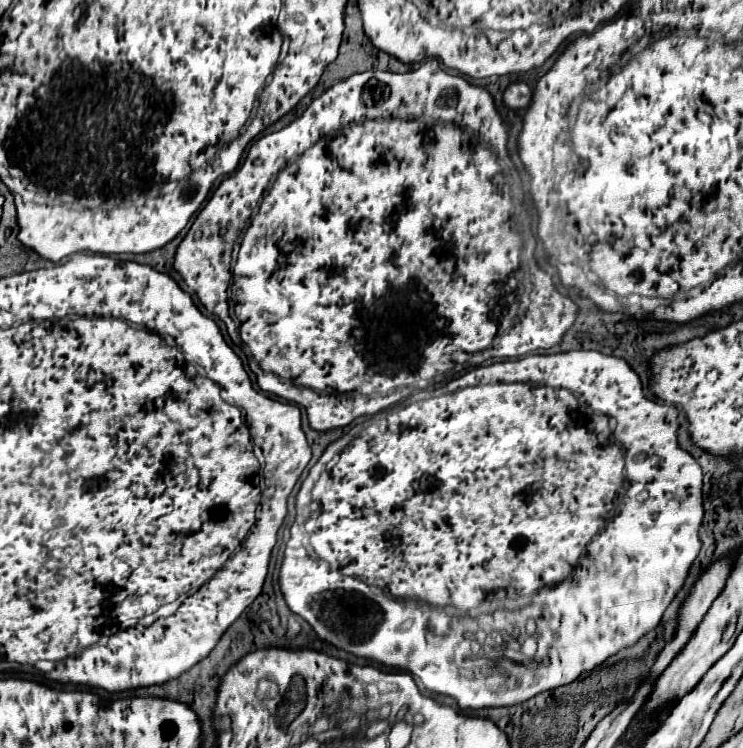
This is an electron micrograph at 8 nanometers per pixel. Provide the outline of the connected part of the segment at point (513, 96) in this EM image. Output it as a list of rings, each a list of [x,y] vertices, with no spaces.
[[[517,82],[517,84],[507,86],[505,92],[503,92],[503,104],[507,108],[511,108],[511,110],[525,108],[529,104],[529,100],[531,100],[531,96],[529,96],[531,92],[529,90],[531,88],[527,84],[523,84],[523,82]]]

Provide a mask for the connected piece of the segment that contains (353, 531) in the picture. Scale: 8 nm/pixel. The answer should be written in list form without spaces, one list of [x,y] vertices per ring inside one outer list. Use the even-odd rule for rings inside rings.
[[[573,350],[573,352],[559,352],[559,354],[529,354],[529,356],[525,356],[525,358],[519,358],[519,360],[505,360],[505,362],[495,362],[495,364],[491,364],[491,366],[483,366],[483,368],[475,368],[475,370],[471,370],[471,372],[467,372],[467,374],[463,374],[463,376],[461,376],[461,378],[455,378],[455,380],[451,380],[451,382],[447,382],[447,384],[445,384],[445,388],[443,388],[443,390],[441,390],[441,392],[445,392],[445,394],[441,394],[441,396],[429,396],[429,398],[425,398],[425,400],[419,400],[419,402],[411,402],[411,404],[407,404],[407,406],[401,406],[401,408],[397,408],[397,410],[391,410],[391,412],[387,412],[387,414],[383,414],[383,416],[381,416],[381,418],[375,418],[375,420],[371,420],[371,422],[369,422],[369,424],[363,424],[363,426],[361,426],[361,428],[359,428],[359,430],[357,430],[357,434],[355,434],[355,436],[352,436],[352,435],[353,435],[353,434],[352,434],[352,433],[349,433],[349,432],[348,432],[348,433],[344,433],[344,434],[343,434],[343,436],[341,436],[341,438],[339,438],[339,440],[335,440],[335,442],[331,442],[331,444],[329,444],[329,446],[327,446],[327,448],[325,448],[325,452],[323,452],[323,456],[321,456],[321,458],[319,458],[319,462],[317,462],[317,464],[315,464],[315,465],[314,465],[314,466],[313,466],[313,467],[312,467],[312,468],[311,468],[311,469],[310,469],[310,471],[309,471],[309,473],[308,473],[308,476],[307,476],[307,477],[306,477],[306,478],[305,478],[305,480],[303,480],[303,482],[302,482],[302,484],[301,484],[301,487],[300,487],[300,490],[299,490],[299,492],[297,492],[297,502],[295,502],[295,510],[296,510],[296,511],[297,511],[297,520],[295,520],[295,524],[293,524],[293,526],[291,526],[291,538],[289,538],[289,542],[287,542],[287,550],[289,550],[289,548],[291,548],[291,550],[295,550],[295,552],[291,552],[291,554],[289,554],[289,552],[287,552],[287,554],[285,554],[285,556],[283,556],[283,562],[281,562],[281,570],[279,570],[279,588],[281,588],[281,592],[283,592],[283,598],[285,598],[285,604],[287,604],[287,606],[289,606],[289,610],[291,610],[291,612],[293,612],[293,614],[297,614],[297,616],[301,616],[301,618],[303,618],[303,620],[307,620],[307,622],[309,622],[309,624],[311,624],[311,626],[313,626],[313,630],[315,630],[315,632],[317,632],[317,636],[319,636],[319,638],[321,638],[321,640],[323,640],[323,642],[331,642],[331,644],[333,644],[333,646],[337,646],[337,648],[343,648],[343,650],[347,650],[347,652],[353,652],[353,654],[355,654],[355,656],[361,656],[361,658],[369,658],[369,660],[375,660],[375,662],[381,662],[381,664],[385,664],[385,666],[393,666],[393,668],[401,668],[401,670],[407,670],[407,672],[409,672],[409,674],[413,674],[413,676],[415,676],[415,678],[419,678],[419,680],[421,680],[421,684],[423,684],[423,686],[425,686],[425,688],[427,688],[427,690],[429,690],[429,692],[437,692],[437,694],[445,694],[445,696],[451,696],[451,698],[455,698],[455,700],[457,700],[457,704],[459,704],[459,706],[461,706],[461,708],[473,708],[473,710],[479,710],[479,708],[497,708],[497,706],[515,706],[515,704],[521,704],[521,702],[527,702],[527,700],[529,700],[529,698],[533,698],[533,696],[535,696],[535,694],[539,694],[539,692],[543,692],[543,690],[553,690],[553,688],[559,688],[559,686],[567,686],[567,684],[571,684],[571,682],[575,682],[575,680],[577,680],[577,678],[579,678],[579,676],[581,676],[581,674],[583,674],[583,672],[589,672],[589,670],[593,670],[593,668],[595,668],[595,666],[599,666],[599,664],[601,664],[601,662],[605,662],[605,660],[607,660],[607,658],[609,658],[609,656],[613,656],[613,654],[617,654],[617,652],[619,652],[619,650],[623,650],[623,648],[627,648],[627,646],[633,646],[633,644],[635,644],[635,642],[637,642],[637,640],[639,640],[639,638],[641,638],[641,636],[645,636],[645,634],[647,634],[647,632],[651,632],[651,630],[655,630],[655,628],[657,628],[657,624],[659,624],[659,622],[661,622],[661,618],[663,618],[663,614],[665,614],[665,610],[667,610],[667,606],[669,606],[669,604],[671,604],[671,602],[673,602],[673,600],[675,600],[675,596],[677,596],[677,594],[679,594],[679,590],[681,590],[681,588],[683,588],[683,584],[685,584],[685,578],[687,578],[687,574],[689,574],[689,568],[691,568],[691,564],[693,564],[693,562],[695,562],[695,558],[697,558],[697,554],[699,554],[699,550],[701,550],[701,538],[699,538],[699,528],[701,528],[701,522],[703,522],[703,494],[701,494],[701,478],[703,478],[703,476],[701,476],[701,466],[699,466],[699,462],[697,462],[697,460],[695,460],[695,458],[693,458],[693,456],[691,456],[691,454],[689,454],[689,452],[687,452],[687,450],[683,450],[683,448],[681,448],[681,446],[679,446],[679,442],[677,442],[677,432],[679,432],[679,426],[681,426],[681,424],[679,424],[679,418],[677,418],[677,408],[675,408],[675,406],[671,406],[671,404],[657,404],[657,402],[653,402],[653,400],[649,400],[649,398],[647,398],[647,396],[645,396],[645,392],[643,392],[643,386],[641,386],[641,378],[639,378],[639,376],[637,376],[637,372],[633,372],[633,368],[629,368],[629,364],[625,364],[625,360],[617,360],[617,358],[615,358],[615,356],[605,356],[605,354],[601,354],[601,352],[581,352],[581,350]],[[311,498],[313,498],[313,500],[315,500],[315,502],[317,502],[317,504],[319,504],[319,516],[313,516],[313,518],[315,518],[315,524],[305,524],[305,532],[307,532],[307,536],[309,536],[309,544],[311,544],[311,548],[313,548],[313,550],[315,550],[315,558],[319,558],[319,560],[323,560],[323,562],[327,562],[327,564],[329,564],[329,568],[331,568],[331,570],[337,570],[337,572],[331,572],[331,570],[329,570],[329,568],[327,568],[327,564],[321,564],[321,562],[319,562],[319,560],[315,560],[315,558],[311,558],[311,556],[309,556],[309,554],[307,554],[307,548],[305,548],[305,544],[303,544],[303,542],[305,542],[305,532],[303,532],[303,522],[305,522],[305,520],[307,520],[307,508],[309,508],[309,504],[311,504]],[[623,502],[625,502],[625,508],[619,508],[619,514],[617,514],[617,516],[615,516],[615,518],[613,518],[613,512],[617,512],[617,504],[623,504]],[[499,590],[511,590],[511,592],[509,592],[509,594],[525,594],[525,596],[535,596],[535,594],[537,594],[537,592],[541,592],[541,594],[537,594],[537,598],[535,598],[535,604],[537,604],[537,600],[539,600],[539,604],[537,604],[537,606],[535,606],[535,624],[537,624],[537,632],[535,632],[535,638],[537,638],[537,656],[535,656],[535,658],[533,658],[533,660],[531,660],[531,662],[529,662],[529,664],[527,664],[527,666],[521,666],[521,664],[515,664],[515,662],[511,662],[511,660],[509,660],[509,658],[505,658],[505,656],[503,656],[503,658],[479,658],[479,660],[477,660],[477,658],[473,658],[473,656],[471,656],[471,654],[469,654],[469,652],[465,652],[465,648],[463,648],[463,644],[451,644],[451,642],[443,642],[443,634],[437,634],[437,632],[435,632],[435,622],[437,622],[437,618],[439,618],[439,614],[441,614],[441,610],[439,610],[439,608],[431,608],[431,606],[425,606],[425,604],[433,604],[433,606],[457,606],[457,608],[461,608],[461,610],[465,610],[465,612],[467,612],[467,610],[469,610],[469,606],[473,606],[473,604],[481,604],[481,602],[483,602],[483,600],[485,600],[485,598],[489,598],[489,596],[493,596],[493,594],[497,594],[497,592],[499,592]],[[539,656],[545,656],[545,662],[543,662],[543,664],[541,664],[541,662],[539,662],[539,660],[537,660],[537,658],[539,658]]]

